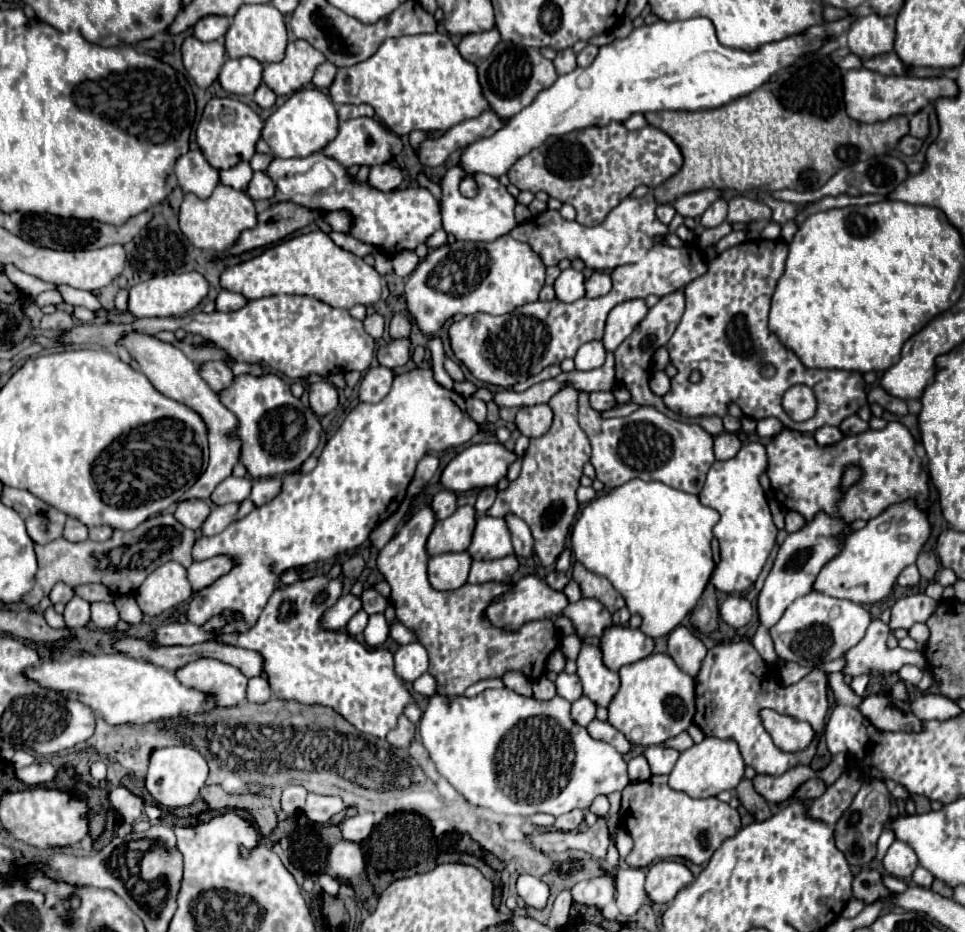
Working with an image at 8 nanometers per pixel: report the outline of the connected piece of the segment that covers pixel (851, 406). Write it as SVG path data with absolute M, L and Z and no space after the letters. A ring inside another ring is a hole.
M745 240L739 246L733 246L719 254L715 260L709 262L709 270L687 284L685 296L687 296L687 308L685 314L673 332L667 350L671 354L671 364L677 368L677 374L671 378L671 390L663 396L663 402L669 410L675 414L681 414L683 418L703 418L703 416L719 416L723 418L727 414L729 404L737 404L745 416L753 420L775 416L783 422L789 430L809 432L813 434L821 426L839 426L845 418L857 414L861 406L867 404L867 392L865 382L859 372L847 372L847 370L819 370L819 368L805 368L801 360L785 348L779 338L767 328L767 314L769 314L769 302L775 290L775 284L779 276L783 274L787 258L787 244L779 240ZM773 364L777 374L773 378L761 376L761 366ZM693 370L701 372L701 380L697 384L689 382L689 374ZM795 384L807 384L817 398L817 414L807 422L795 422L787 416L787 412L781 406L783 394L789 390L789 386Z

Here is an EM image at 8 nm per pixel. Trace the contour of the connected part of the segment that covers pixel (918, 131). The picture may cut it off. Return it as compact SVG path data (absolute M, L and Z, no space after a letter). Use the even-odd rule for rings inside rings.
M921 110L921 112L913 114L911 120L909 120L909 126L911 126L911 132L909 132L911 136L925 138L929 134L929 116L927 116L927 112Z

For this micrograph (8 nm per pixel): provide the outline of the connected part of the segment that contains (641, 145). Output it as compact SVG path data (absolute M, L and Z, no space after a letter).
M609 122L605 128L591 126L581 132L571 132L565 138L547 140L541 148L535 148L527 156L519 158L507 176L509 176L511 184L515 184L519 190L529 190L533 194L543 190L549 196L557 198L559 202L567 202L567 204L575 206L579 224L597 226L637 186L645 184L649 188L655 188L657 184L665 182L669 176L677 174L681 164L683 164L683 158L681 158L677 144L663 130L659 130L655 126L645 126L641 130L627 130L621 122Z

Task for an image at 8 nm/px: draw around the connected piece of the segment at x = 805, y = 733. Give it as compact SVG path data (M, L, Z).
M771 708L759 710L759 716L763 722L763 728L769 732L775 746L783 752L799 754L807 750L815 740L815 730L809 722L797 720L787 714L779 714Z

